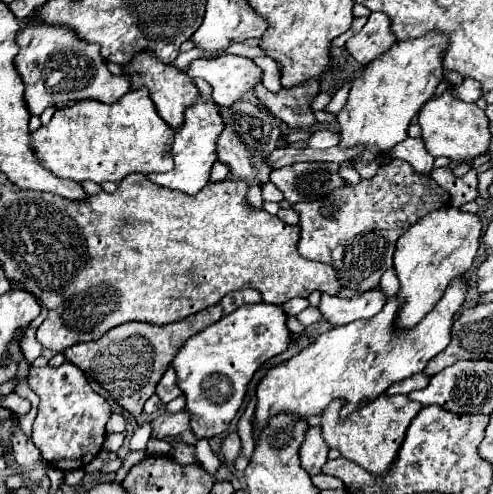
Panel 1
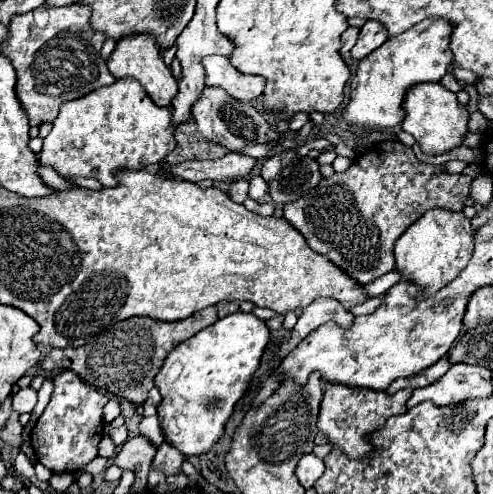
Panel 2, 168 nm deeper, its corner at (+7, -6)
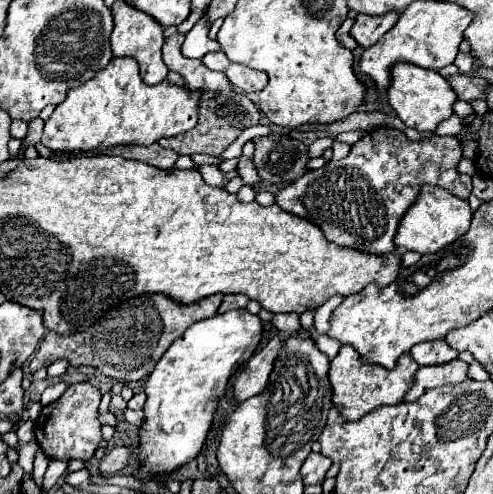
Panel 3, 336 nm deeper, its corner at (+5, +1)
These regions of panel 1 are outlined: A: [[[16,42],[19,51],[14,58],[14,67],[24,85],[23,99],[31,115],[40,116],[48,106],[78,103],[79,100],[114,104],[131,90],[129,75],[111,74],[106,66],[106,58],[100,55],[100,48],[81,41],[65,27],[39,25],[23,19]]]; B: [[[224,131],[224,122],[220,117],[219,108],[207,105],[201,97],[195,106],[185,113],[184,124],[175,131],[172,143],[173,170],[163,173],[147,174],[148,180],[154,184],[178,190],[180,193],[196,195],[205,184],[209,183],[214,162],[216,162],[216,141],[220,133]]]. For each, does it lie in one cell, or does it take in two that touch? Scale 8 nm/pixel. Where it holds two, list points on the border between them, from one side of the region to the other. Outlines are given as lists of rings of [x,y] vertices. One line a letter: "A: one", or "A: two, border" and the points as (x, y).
A: one
B: one

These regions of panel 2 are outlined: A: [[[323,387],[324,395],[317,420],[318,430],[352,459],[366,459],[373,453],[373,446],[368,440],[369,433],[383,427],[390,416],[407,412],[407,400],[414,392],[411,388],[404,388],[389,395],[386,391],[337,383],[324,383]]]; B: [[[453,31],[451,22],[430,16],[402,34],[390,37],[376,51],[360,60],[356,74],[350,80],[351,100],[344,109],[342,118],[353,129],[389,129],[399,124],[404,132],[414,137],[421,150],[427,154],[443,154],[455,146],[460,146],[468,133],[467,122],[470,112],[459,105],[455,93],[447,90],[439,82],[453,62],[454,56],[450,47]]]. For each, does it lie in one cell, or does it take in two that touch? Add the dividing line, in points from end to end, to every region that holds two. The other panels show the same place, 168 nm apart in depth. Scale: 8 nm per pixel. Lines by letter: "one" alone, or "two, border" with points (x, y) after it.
A: one
B: two, border (438, 82), (421, 81), (415, 83), (404, 94), (402, 99), (404, 115), (400, 125)

